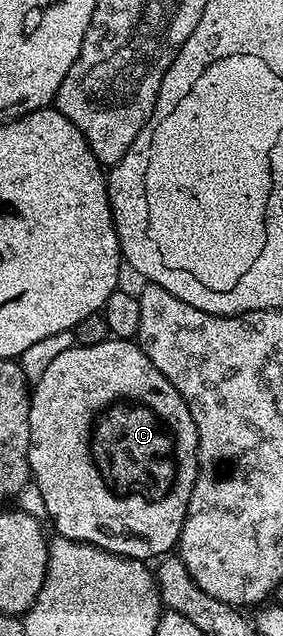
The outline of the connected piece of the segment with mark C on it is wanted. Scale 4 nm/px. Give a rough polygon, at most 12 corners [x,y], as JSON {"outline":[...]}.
{"outline":[[135,342],[50,361],[28,469],[57,536],[141,561],[196,480],[186,401]]}

